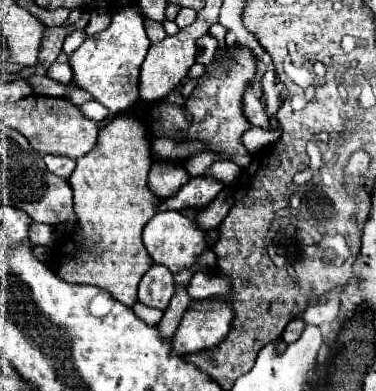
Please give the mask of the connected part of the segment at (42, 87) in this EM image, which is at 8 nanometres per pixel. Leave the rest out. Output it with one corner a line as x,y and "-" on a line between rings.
31,75
27,77
27,83
31,85
33,93
37,95
47,95
47,97
63,97
65,95
65,85
49,79
49,77
41,77
41,75

